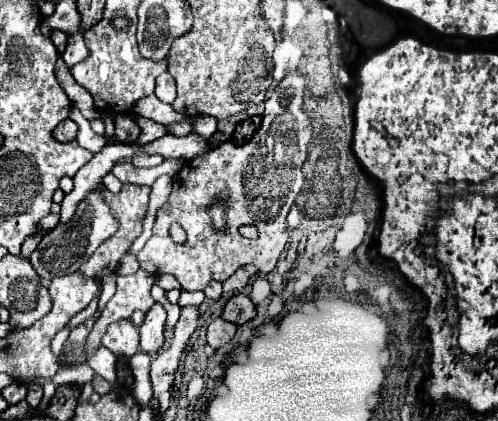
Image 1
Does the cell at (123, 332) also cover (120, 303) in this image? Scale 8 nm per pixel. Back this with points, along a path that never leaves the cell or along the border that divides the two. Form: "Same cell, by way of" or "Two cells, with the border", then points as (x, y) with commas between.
Two cells, with the border (101, 346), (104, 333), (113, 322), (121, 322), (124, 319), (130, 318)

